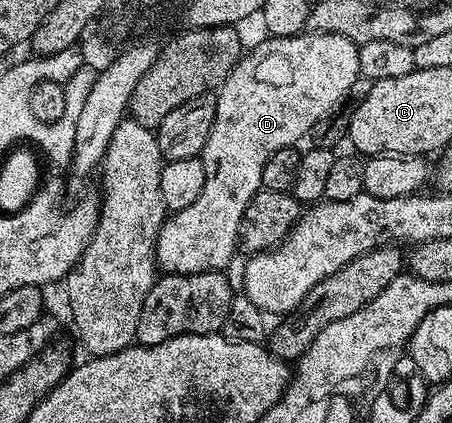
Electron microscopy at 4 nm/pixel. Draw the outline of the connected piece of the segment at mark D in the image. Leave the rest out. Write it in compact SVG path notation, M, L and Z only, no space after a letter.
M314 32L311 34L301 34L298 36L273 36L264 38L264 41L257 46L253 52L245 51L240 57L240 61L230 70L226 82L216 92L216 113L214 114L214 126L210 130L210 138L206 138L206 146L203 155L206 157L206 186L202 186L202 194L191 206L186 206L186 210L173 212L165 219L160 227L160 233L156 239L156 262L165 273L185 276L186 274L198 274L199 272L219 272L227 269L227 264L231 262L232 255L237 255L238 241L240 238L240 223L246 214L246 206L250 206L250 198L254 198L256 192L261 191L262 170L266 167L266 162L270 162L270 154L274 154L283 148L290 148L299 145L299 140L309 135L312 129L317 127L340 103L344 100L344 95L355 86L356 80L360 76L360 63L358 54L360 49L350 38L342 34L333 32Z

